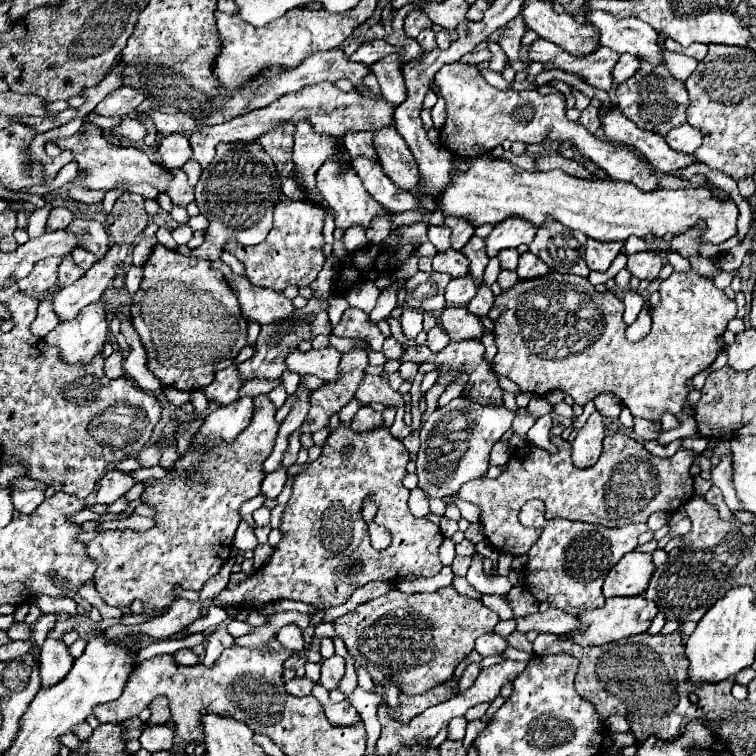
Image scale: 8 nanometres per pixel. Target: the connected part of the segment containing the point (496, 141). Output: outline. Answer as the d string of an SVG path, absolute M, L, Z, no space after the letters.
M461 62L447 64L435 74L439 96L445 98L447 118L441 128L441 146L459 156L481 156L491 152L505 140L521 140L525 144L539 144L543 138L567 142L571 140L581 154L601 166L613 180L631 182L641 190L653 190L659 186L657 178L649 172L649 164L641 160L631 148L615 146L605 140L597 140L583 126L567 120L565 98L559 92L539 94L537 90L497 90L485 82L475 66Z

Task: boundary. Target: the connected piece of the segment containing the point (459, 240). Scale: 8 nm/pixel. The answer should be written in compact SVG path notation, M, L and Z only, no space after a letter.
M445 218L443 224L451 228L451 248L455 248L455 250L461 250L475 232L475 228L471 224L465 224L465 220Z

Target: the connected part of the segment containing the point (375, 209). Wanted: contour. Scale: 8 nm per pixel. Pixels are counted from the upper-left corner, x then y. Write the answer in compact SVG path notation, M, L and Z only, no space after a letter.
M335 136L333 140L335 140L335 152L317 172L317 190L321 192L323 200L327 200L327 204L333 208L337 228L345 230L351 224L363 224L365 228L369 228L371 218L383 214L385 210L381 204L377 204L377 200L373 200L373 196L369 196L369 192L365 192L361 178L355 174L351 162L343 162L343 138Z

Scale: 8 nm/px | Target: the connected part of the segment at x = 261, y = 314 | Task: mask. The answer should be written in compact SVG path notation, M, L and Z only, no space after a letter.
M221 260L213 262L213 268L219 268L225 280L233 280L233 286L237 290L235 294L241 304L241 312L247 320L253 320L257 324L275 324L293 316L295 306L289 298L285 298L285 294L269 288L253 286L245 276L233 274L231 268Z

